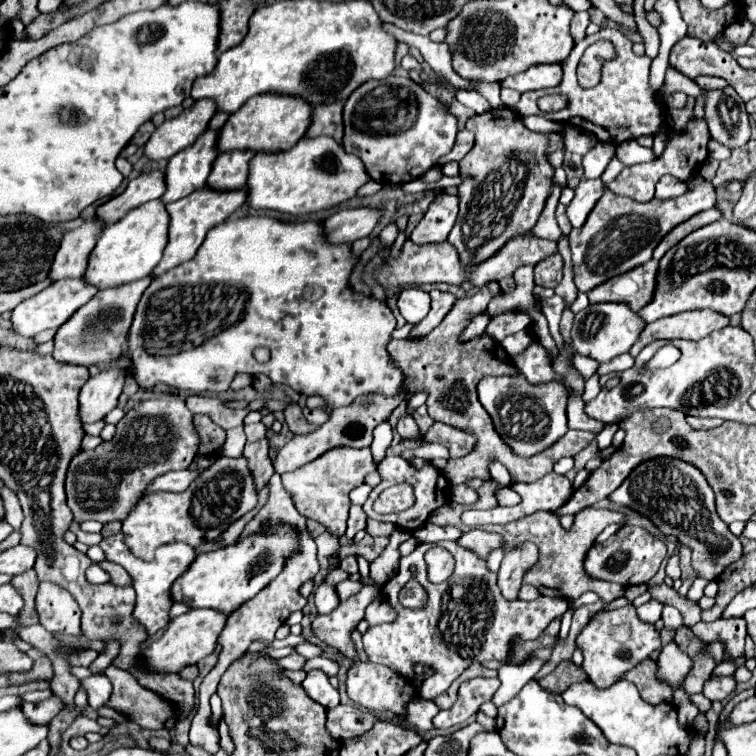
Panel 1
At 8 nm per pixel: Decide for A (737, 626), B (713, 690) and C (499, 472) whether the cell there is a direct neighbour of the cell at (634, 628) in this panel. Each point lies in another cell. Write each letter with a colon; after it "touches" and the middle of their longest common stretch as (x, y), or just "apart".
A: apart
B: apart
C: apart

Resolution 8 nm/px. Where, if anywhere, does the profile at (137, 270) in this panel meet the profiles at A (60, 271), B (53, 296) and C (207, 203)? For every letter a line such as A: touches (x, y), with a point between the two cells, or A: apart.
A: touches (91, 251)
B: touches (90, 284)
C: touches (167, 239)

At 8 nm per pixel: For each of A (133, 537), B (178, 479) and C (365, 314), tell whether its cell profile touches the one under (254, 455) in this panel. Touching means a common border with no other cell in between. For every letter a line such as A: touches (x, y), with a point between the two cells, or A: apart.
A: touches (250, 473)
B: apart
C: apart

